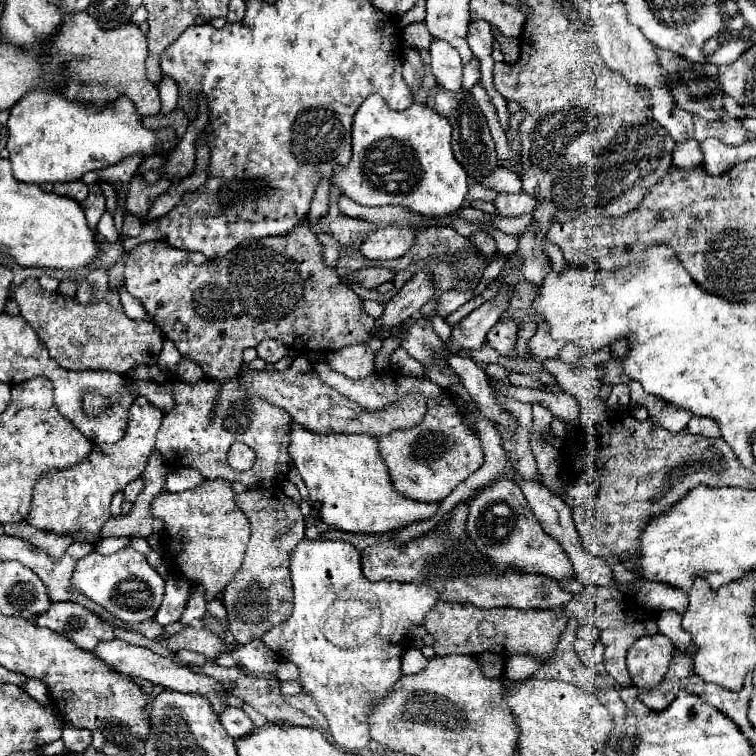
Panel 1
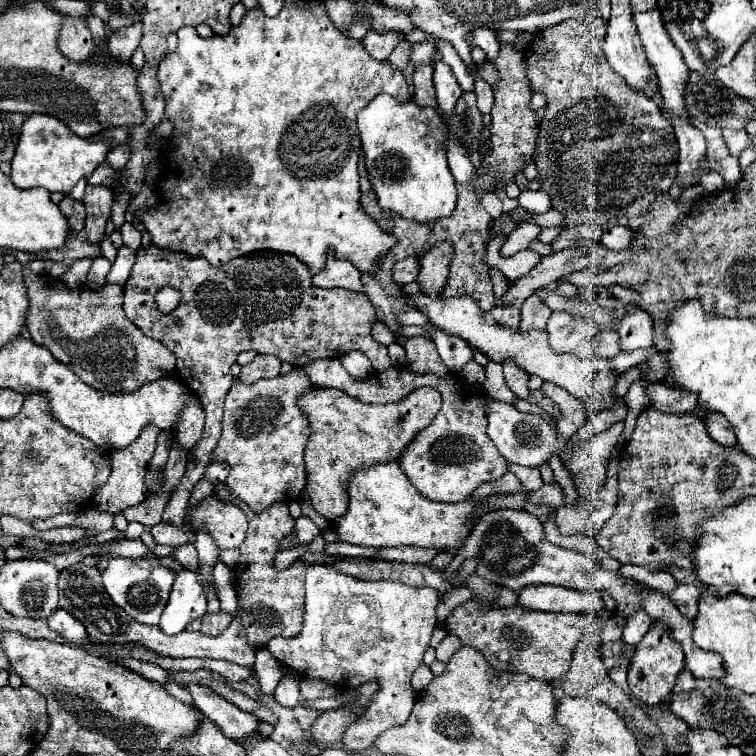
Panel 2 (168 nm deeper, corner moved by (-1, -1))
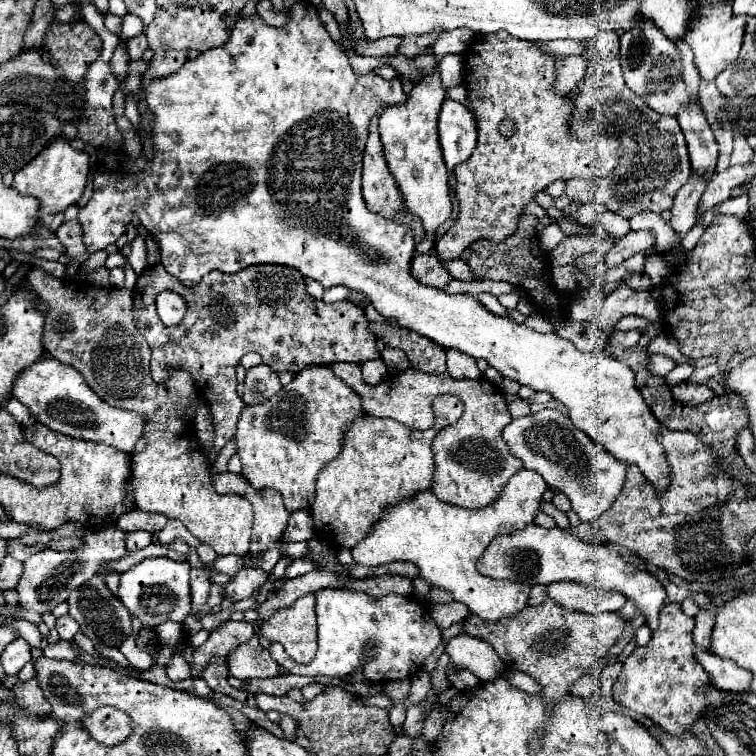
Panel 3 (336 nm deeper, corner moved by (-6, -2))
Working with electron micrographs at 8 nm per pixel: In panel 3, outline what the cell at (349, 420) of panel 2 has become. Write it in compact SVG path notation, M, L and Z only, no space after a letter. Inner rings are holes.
M440 396L434 402L436 420L430 430L410 430L392 420L360 416L346 432L340 456L318 474L316 500L310 510L316 536L338 548L352 550L370 534L388 508L430 490L434 476L432 440L442 428L456 424L462 412L464 404L456 396Z

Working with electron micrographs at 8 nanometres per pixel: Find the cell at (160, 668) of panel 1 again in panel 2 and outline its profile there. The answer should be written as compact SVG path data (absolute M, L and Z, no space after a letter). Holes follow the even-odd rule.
M189 683L185 687L189 689L195 707L201 709L201 713L207 715L211 721L215 721L227 737L241 743L245 733L259 731L259 719L255 715L241 711L237 705L219 697L211 687L199 683Z

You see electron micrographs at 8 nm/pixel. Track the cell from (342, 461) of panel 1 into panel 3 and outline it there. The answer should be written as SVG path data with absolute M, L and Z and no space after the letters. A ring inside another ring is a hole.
M524 468L510 478L508 486L504 488L502 498L498 498L492 506L488 506L484 510L468 510L468 508L458 508L458 506L446 504L446 502L438 500L430 490L426 494L416 494L416 496L400 502L400 506L394 506L392 510L388 510L388 514L384 514L384 518L380 518L380 522L372 528L372 534L364 542L360 542L360 546L356 546L352 550L352 558L356 564L362 564L362 566L384 566L384 564L398 562L398 560L412 562L420 570L418 576L424 578L430 588L440 588L440 590L450 592L452 600L468 606L468 610L472 614L480 616L484 620L488 618L490 622L496 622L510 614L522 612L528 606L528 596L530 596L532 586L528 586L524 582L512 582L512 580L490 580L476 570L476 560L482 556L482 552L492 542L492 538L502 536L502 534L512 534L514 530L522 530L534 522L536 514L540 512L542 494L546 488L548 486L546 486L544 478L540 478L540 474Z

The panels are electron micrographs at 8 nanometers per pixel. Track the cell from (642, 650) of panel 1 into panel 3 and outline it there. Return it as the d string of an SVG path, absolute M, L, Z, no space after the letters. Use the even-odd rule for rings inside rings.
M666 604L660 612L658 630L652 634L646 646L638 646L624 660L624 668L612 688L612 696L618 704L642 716L648 716L674 736L686 734L692 724L702 718L702 712L708 706L706 690L712 686L712 678L708 676L708 672L704 672L694 656L694 624L694 618L686 616L680 604Z

